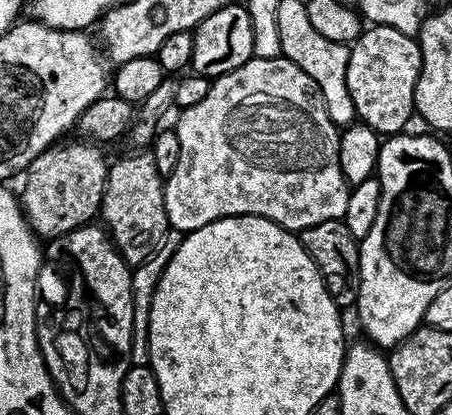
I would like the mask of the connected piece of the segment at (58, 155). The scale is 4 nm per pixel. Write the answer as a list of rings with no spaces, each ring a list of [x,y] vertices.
[[[78,139],[74,145],[57,143],[40,153],[36,159],[24,170],[25,186],[19,189],[19,200],[25,211],[25,220],[38,238],[52,239],[62,237],[68,233],[76,234],[80,225],[88,225],[100,214],[101,200],[105,190],[105,180],[109,174],[109,165],[100,153],[98,146]]]

